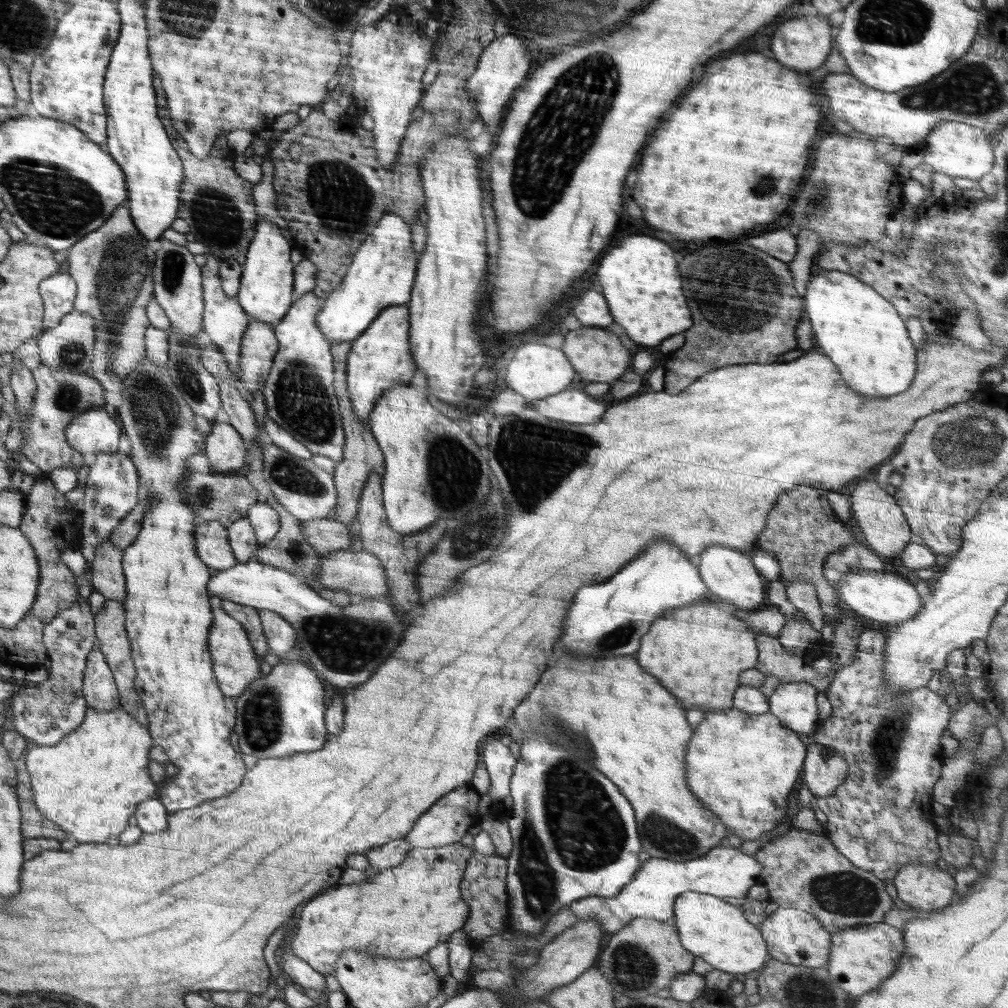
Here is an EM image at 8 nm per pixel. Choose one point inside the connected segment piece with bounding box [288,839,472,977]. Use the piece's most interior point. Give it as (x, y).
(402, 912)

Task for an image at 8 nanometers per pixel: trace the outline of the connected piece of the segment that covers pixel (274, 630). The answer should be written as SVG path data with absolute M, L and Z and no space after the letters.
M260 609L259 613L269 651L276 656L287 654L294 648L297 639L294 627L275 612Z

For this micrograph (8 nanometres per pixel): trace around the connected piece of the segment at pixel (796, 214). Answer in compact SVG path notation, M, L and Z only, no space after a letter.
M862 132L832 134L816 148L814 166L804 178L802 188L792 206L788 208L791 226L804 228L818 235L820 250L833 242L857 246L861 242L878 240L885 234L886 222L897 210L903 209L902 182L894 168L888 166L884 156L876 154L874 142Z

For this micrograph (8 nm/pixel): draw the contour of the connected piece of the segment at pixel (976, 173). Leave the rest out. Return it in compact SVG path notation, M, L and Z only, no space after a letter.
M942 121L937 124L925 140L924 163L933 171L943 172L952 178L964 178L979 181L991 172L994 164L994 141L982 129L958 121Z

